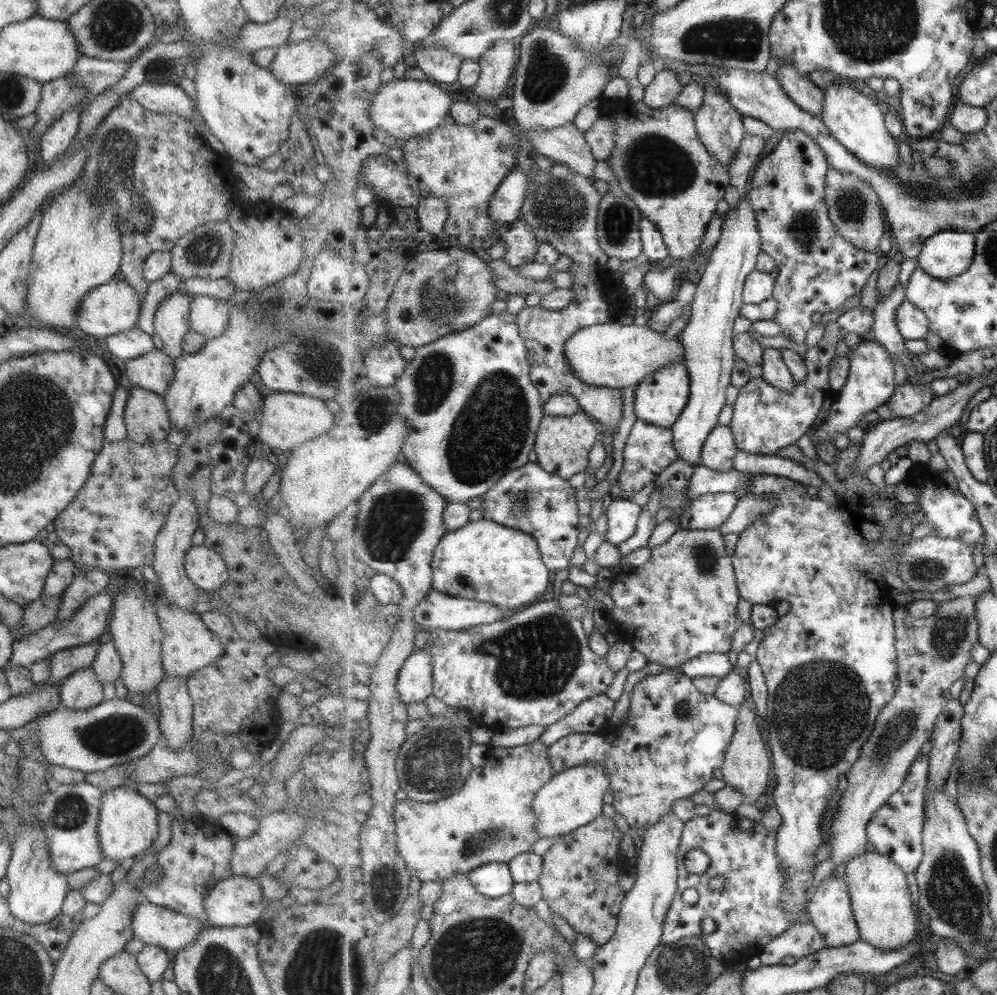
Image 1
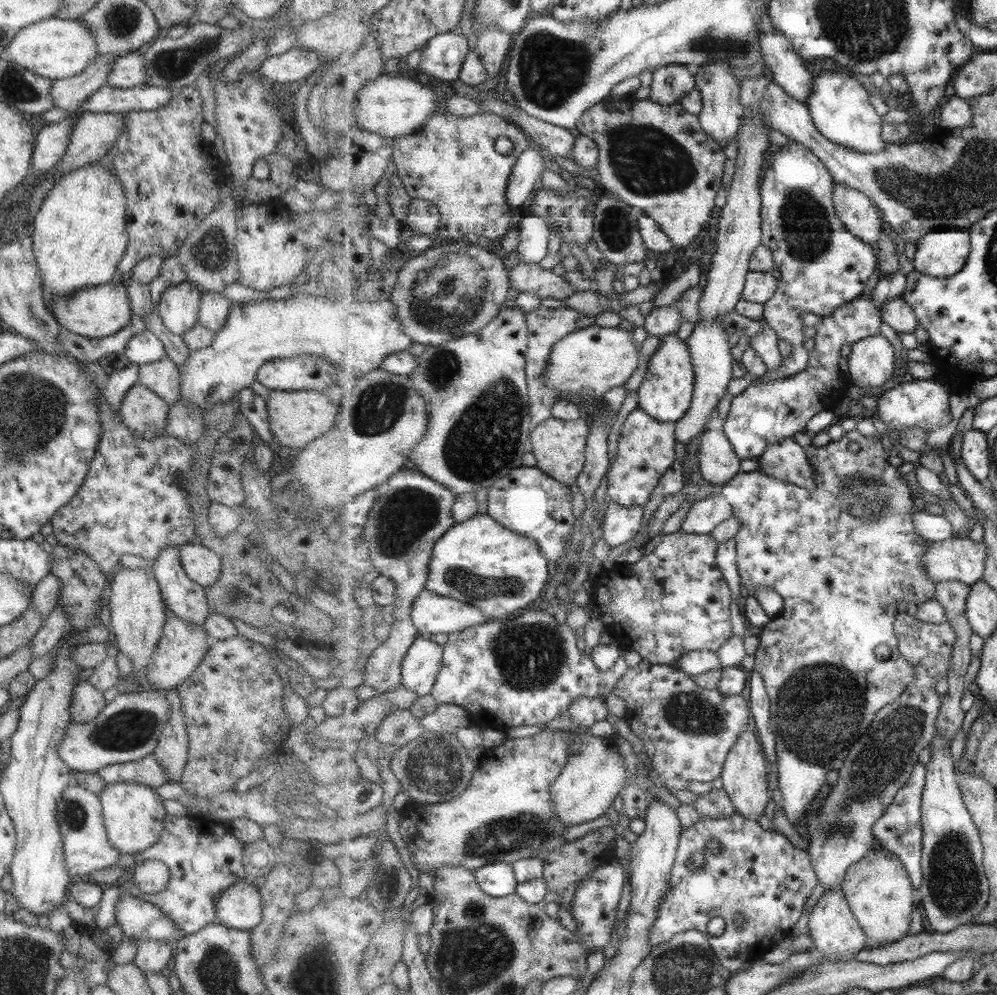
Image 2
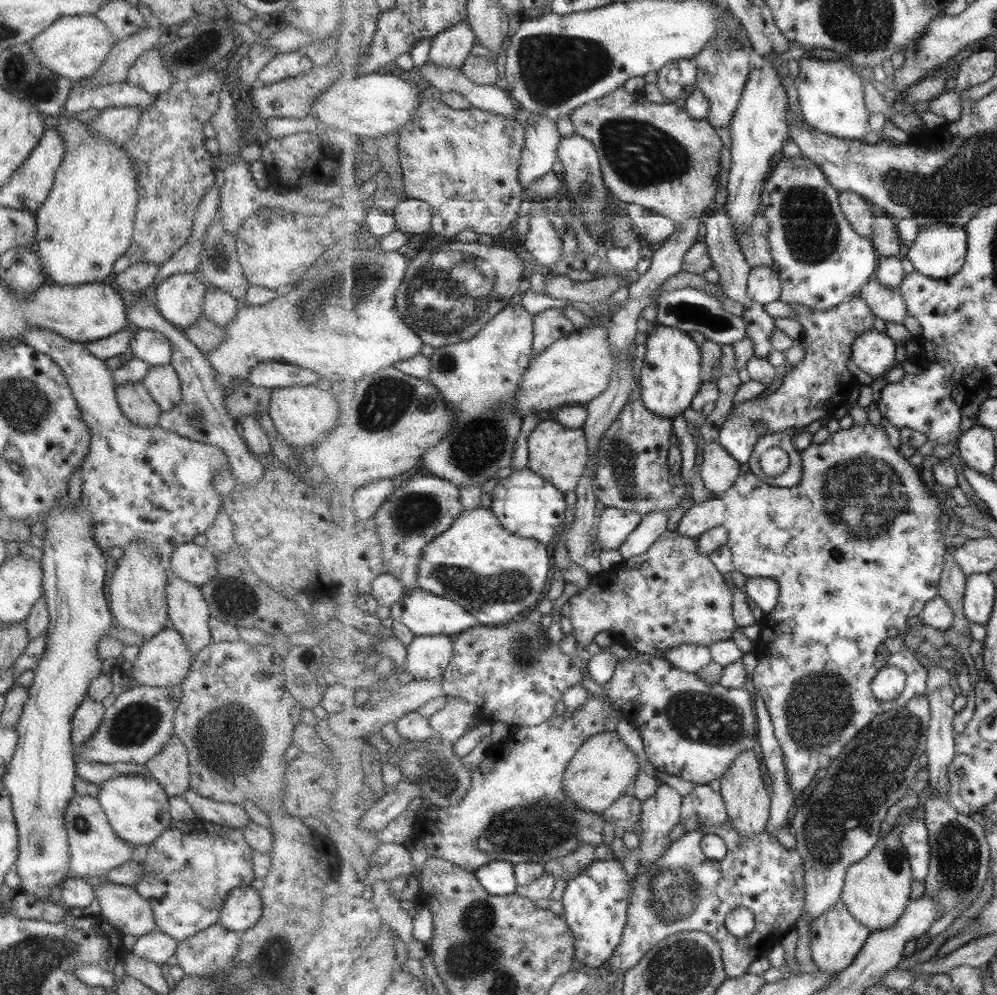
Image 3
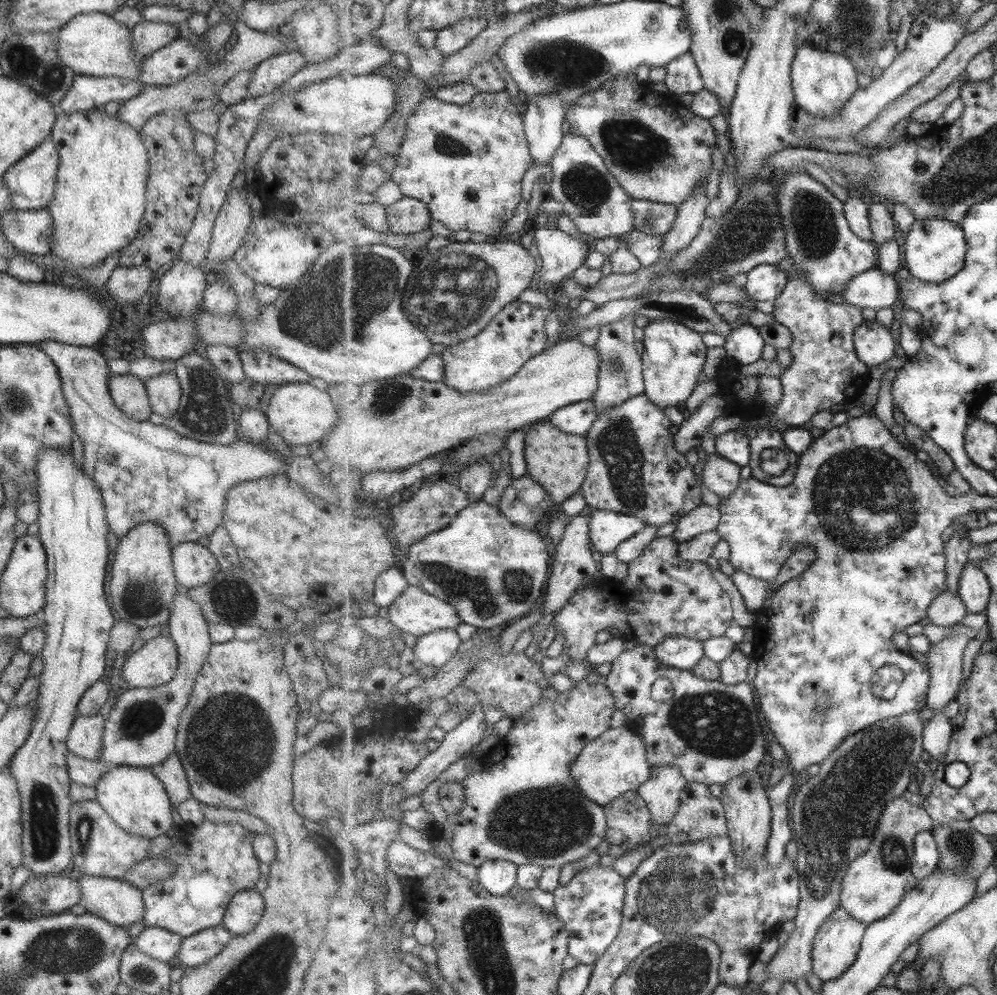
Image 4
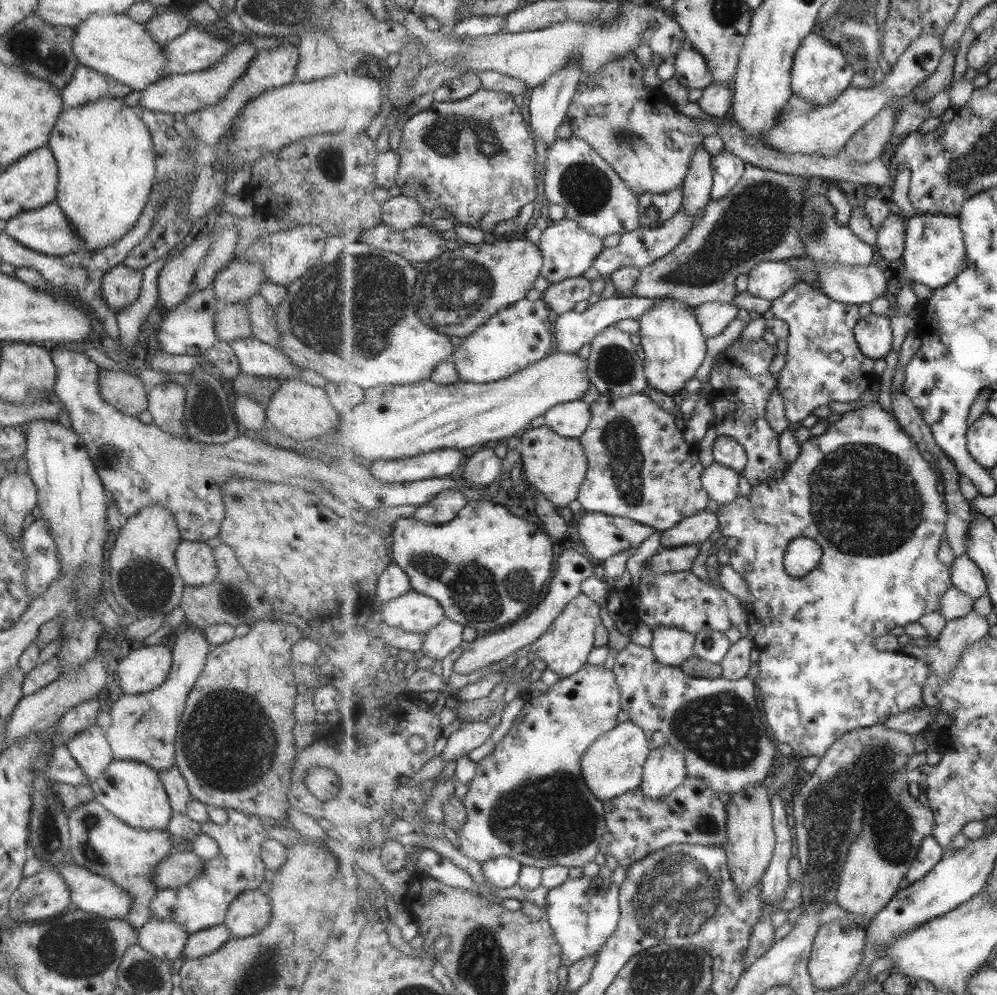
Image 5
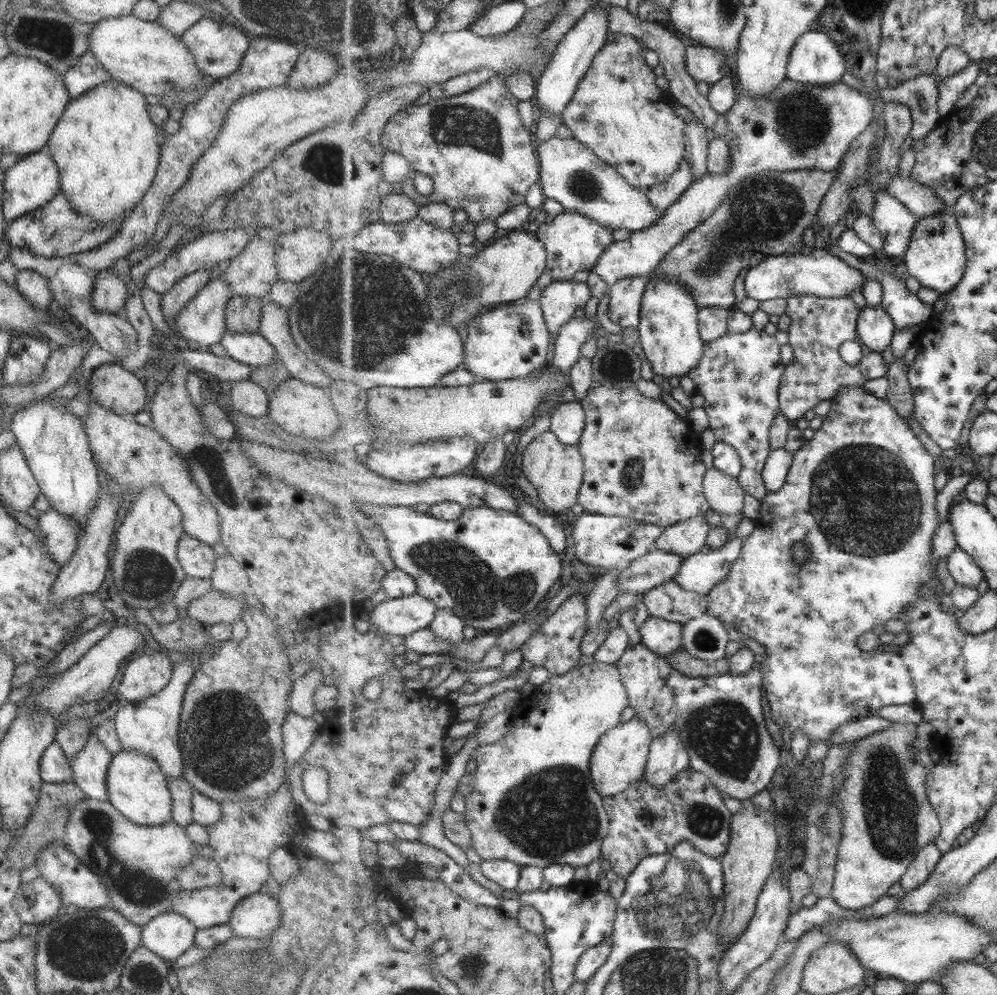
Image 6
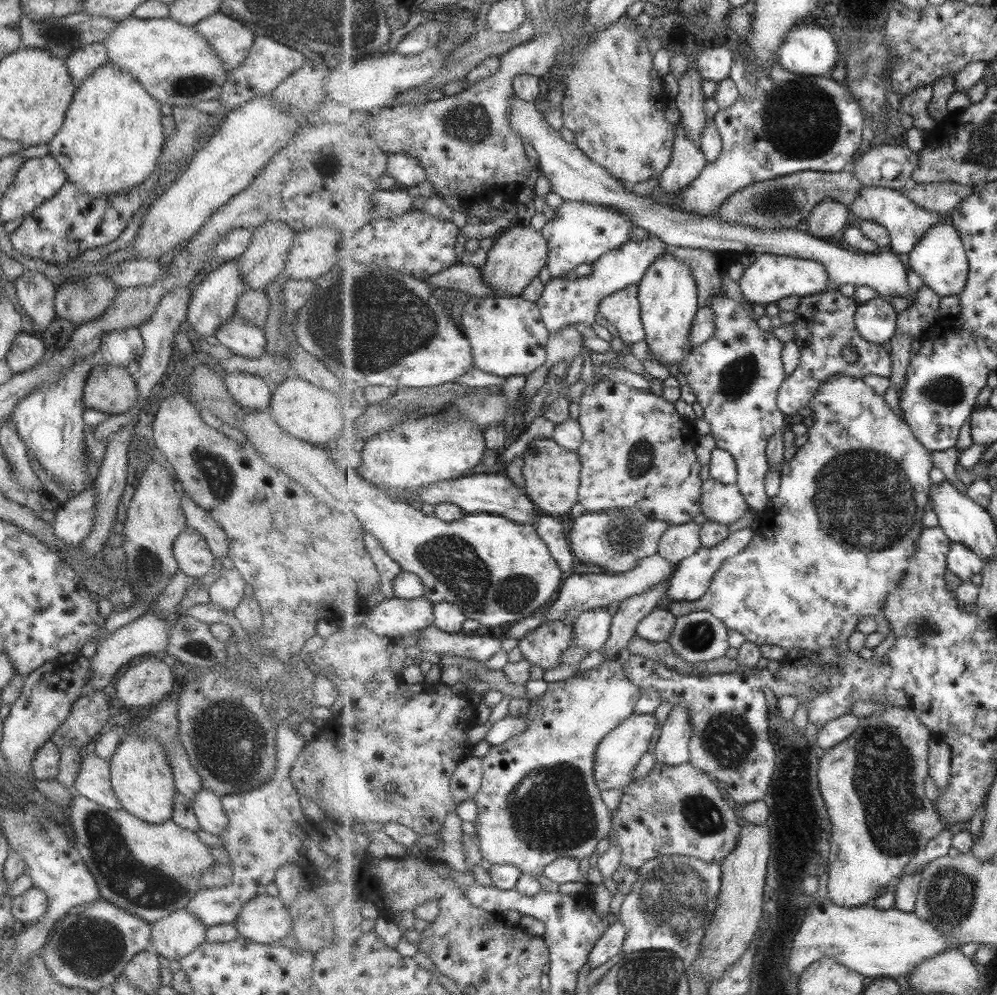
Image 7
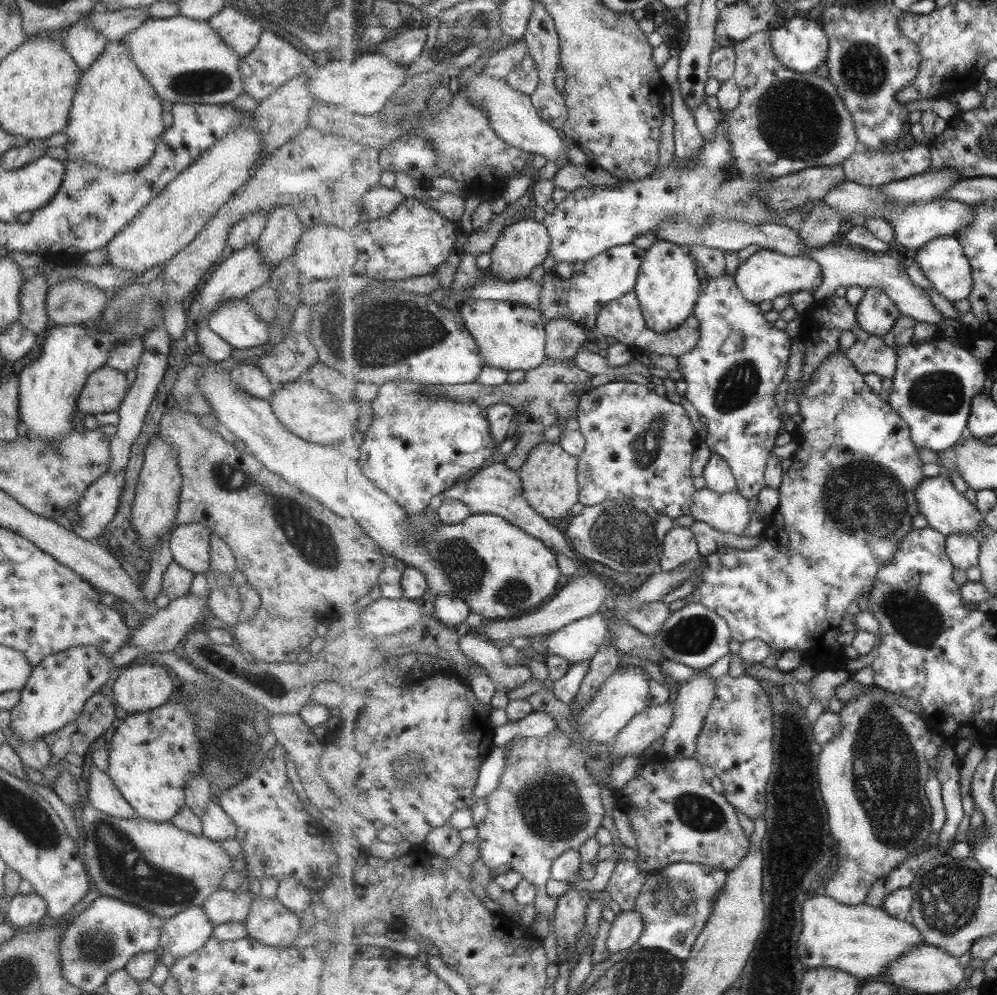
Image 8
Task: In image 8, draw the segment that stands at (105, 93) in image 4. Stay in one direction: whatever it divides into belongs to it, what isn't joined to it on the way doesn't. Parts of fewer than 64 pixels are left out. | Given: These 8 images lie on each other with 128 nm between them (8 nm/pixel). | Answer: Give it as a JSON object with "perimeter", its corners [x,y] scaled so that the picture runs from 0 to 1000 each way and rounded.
{"perimeter":[[[87,14],[69,25],[62,40],[65,52],[68,52],[81,72],[87,70],[97,60],[97,56],[104,52],[107,42],[103,34],[84,21],[86,18]]]}

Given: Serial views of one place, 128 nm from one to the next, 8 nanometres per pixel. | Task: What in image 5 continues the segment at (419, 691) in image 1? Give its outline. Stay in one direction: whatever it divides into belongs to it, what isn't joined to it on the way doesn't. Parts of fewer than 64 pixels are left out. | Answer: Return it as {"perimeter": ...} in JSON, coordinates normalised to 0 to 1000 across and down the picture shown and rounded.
{"perimeter":[[[446,620],[438,629],[427,635],[425,653],[421,658],[443,663],[464,647],[464,633],[466,631],[463,627]]]}

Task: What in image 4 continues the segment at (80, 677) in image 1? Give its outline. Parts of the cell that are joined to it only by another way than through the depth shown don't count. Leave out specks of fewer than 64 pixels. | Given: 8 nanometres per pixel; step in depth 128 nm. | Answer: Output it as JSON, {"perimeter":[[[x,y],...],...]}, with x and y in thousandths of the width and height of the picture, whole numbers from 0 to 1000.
{"perimeter":[[[100,717],[76,720],[65,745],[66,753],[85,764],[100,764],[104,725]]]}

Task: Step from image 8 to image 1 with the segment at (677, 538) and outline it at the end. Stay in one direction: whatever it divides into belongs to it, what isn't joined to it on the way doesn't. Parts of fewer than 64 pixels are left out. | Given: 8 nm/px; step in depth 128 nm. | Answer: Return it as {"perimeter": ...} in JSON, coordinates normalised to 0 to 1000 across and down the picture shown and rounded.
{"perimeter":[[[713,495],[702,498],[686,514],[682,530],[688,533],[722,532],[736,516],[741,504],[737,495]]]}

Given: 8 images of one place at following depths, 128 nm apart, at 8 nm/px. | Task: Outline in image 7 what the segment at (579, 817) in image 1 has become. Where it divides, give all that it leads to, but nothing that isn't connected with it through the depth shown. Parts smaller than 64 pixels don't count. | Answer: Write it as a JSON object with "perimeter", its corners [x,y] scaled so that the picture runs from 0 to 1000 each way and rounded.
{"perimeter":[[[655,716],[649,718],[636,717],[603,745],[598,758],[596,779],[598,786],[605,794],[621,792],[621,790],[627,790],[635,785],[633,783],[635,772],[639,770],[641,764],[644,764],[645,758],[649,759],[651,748],[655,744],[655,738],[659,732],[661,732],[661,724],[657,722]]]}

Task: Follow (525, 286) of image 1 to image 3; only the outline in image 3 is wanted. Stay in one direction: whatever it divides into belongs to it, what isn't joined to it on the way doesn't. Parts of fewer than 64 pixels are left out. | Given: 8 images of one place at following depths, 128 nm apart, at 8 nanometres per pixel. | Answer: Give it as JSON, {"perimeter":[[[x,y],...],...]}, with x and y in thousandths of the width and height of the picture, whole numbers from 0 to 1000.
{"perimeter":[[[550,274],[547,277],[547,293],[555,299],[571,302],[572,304],[595,304],[611,302],[621,289],[632,287],[620,276],[611,275],[609,278],[594,279],[592,282],[575,282],[563,275]]]}

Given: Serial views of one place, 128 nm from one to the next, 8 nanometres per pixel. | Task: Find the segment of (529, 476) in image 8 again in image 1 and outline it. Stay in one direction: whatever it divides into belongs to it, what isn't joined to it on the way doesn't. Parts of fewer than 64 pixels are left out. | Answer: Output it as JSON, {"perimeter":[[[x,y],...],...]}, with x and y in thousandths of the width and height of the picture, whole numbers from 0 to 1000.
{"perimeter":[[[584,411],[575,418],[548,417],[541,429],[536,453],[543,469],[553,476],[559,476],[571,482],[579,474],[588,474],[592,465],[592,452],[602,441],[603,435],[599,434],[597,426],[591,422],[591,417]]]}

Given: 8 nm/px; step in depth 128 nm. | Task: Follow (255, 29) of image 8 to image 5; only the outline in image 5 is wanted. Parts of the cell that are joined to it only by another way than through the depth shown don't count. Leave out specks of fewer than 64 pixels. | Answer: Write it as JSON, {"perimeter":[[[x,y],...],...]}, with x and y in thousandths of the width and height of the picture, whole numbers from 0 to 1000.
{"perimeter":[[[193,23],[178,39],[164,48],[165,77],[172,74],[191,74],[218,67],[222,58],[234,49],[230,40],[218,38]]]}

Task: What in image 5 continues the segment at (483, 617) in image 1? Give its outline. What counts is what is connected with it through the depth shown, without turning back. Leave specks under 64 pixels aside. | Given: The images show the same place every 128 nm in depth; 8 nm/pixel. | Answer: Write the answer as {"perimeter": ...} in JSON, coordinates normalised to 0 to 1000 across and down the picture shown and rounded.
{"perimeter":[[[415,593],[379,609],[374,616],[390,629],[415,636],[427,636],[447,620],[438,603]]]}

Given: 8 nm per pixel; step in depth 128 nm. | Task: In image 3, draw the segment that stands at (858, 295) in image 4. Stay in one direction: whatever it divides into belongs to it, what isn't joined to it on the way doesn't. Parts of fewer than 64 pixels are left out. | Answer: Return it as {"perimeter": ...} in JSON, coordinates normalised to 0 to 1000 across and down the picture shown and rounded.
{"perimeter":[[[880,277],[874,278],[865,287],[862,297],[874,309],[877,316],[888,324],[906,326],[908,319],[913,317],[903,289],[888,287]]]}

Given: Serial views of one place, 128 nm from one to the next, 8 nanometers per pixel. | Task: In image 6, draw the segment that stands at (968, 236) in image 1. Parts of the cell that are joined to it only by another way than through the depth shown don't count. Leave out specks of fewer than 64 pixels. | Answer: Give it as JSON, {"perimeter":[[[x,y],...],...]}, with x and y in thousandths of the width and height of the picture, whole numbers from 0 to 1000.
{"perimeter":[[[949,212],[924,219],[914,247],[906,259],[912,276],[922,282],[925,287],[945,295],[956,292],[966,281],[971,266],[967,234],[961,226],[959,216]]]}

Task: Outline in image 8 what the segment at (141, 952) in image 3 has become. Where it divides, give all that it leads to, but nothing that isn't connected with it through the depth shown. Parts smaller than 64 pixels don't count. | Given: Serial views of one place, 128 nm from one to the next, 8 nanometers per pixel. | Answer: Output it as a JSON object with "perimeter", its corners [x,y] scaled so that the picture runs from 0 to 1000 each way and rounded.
{"perimeter":[[[200,911],[181,915],[162,924],[158,951],[164,958],[180,963],[197,956],[213,941],[215,929]]]}

